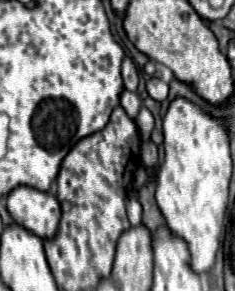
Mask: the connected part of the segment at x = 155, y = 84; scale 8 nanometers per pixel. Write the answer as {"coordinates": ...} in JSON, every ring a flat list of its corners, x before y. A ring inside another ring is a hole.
{"coordinates":[[152,77,152,79,148,81,146,89,148,89,148,95,150,95,152,99,156,99,156,101,164,101,164,99,168,97,168,83,164,83,162,79]]}

